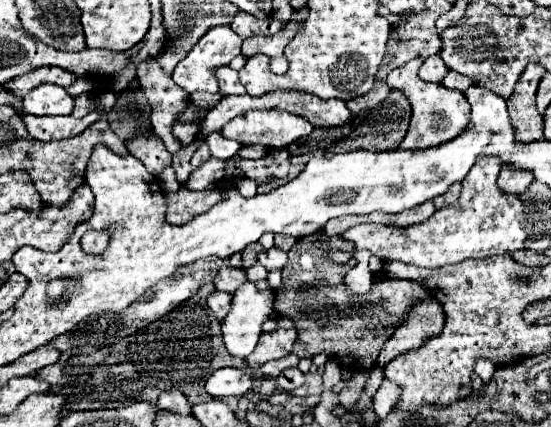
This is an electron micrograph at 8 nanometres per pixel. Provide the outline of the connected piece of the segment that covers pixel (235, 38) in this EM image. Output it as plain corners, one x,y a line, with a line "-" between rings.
229,25
211,27
211,31
205,33
199,43
189,51
189,55
175,67
173,81
185,91
219,91
219,81
215,73
219,67
229,65
231,59
241,53
241,41
243,39

